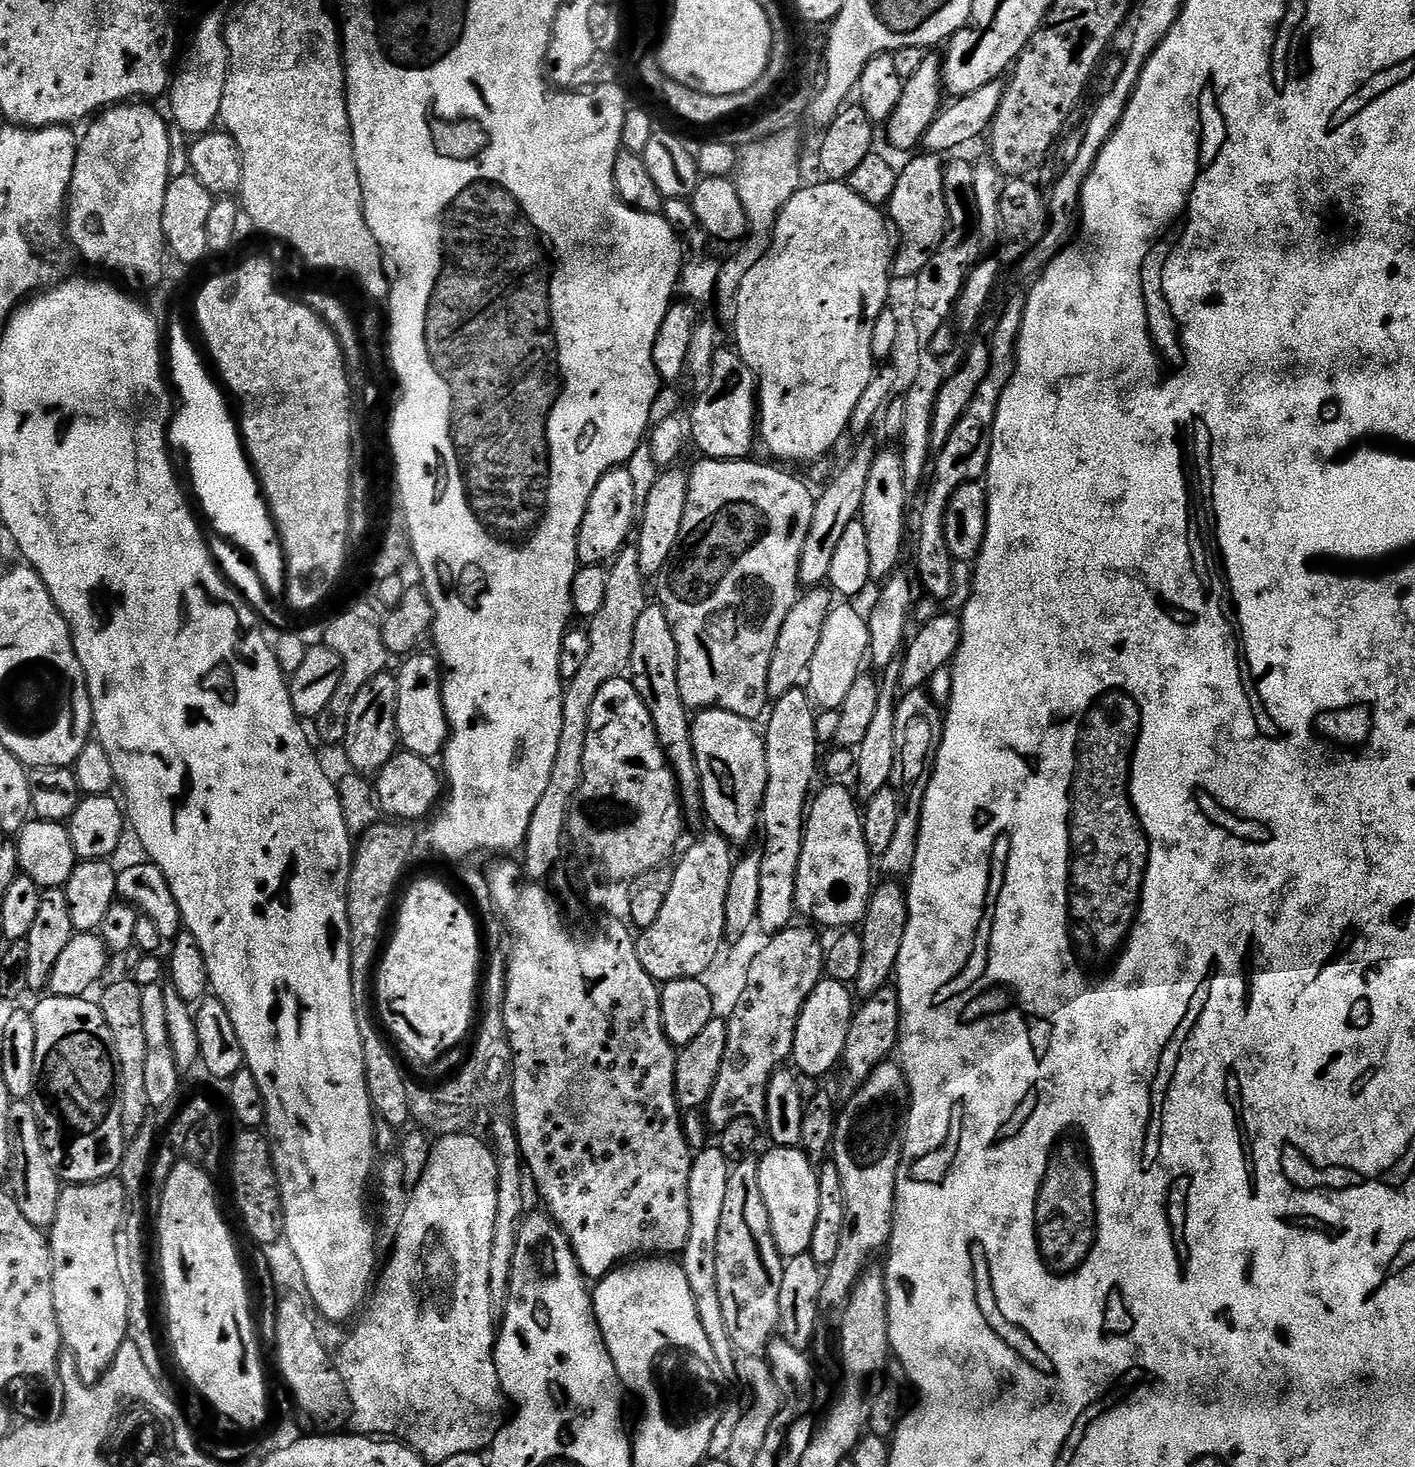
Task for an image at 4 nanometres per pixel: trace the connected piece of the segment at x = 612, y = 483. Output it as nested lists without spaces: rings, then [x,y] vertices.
[[[627,467],[611,468],[594,486],[582,526],[576,535],[576,558],[581,565],[607,565],[624,551],[627,535],[638,520],[638,501],[634,494],[634,482],[630,479]]]

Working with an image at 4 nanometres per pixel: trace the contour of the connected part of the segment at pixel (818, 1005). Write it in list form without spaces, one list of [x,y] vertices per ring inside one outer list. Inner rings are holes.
[[[821,978],[818,986],[814,986],[810,998],[806,998],[802,1014],[798,1018],[790,1057],[791,1063],[796,1063],[806,1075],[824,1076],[835,1064],[837,1067],[841,1063],[846,1046],[846,1034],[852,1025],[852,1000],[854,1001],[854,996],[849,985],[827,978]]]

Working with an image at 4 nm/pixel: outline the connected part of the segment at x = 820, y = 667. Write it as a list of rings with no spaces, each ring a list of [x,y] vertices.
[[[837,603],[828,612],[826,626],[822,626],[822,636],[818,638],[818,648],[814,650],[814,658],[808,667],[806,688],[817,709],[839,709],[846,702],[846,694],[850,686],[854,686],[854,678],[862,675],[863,664],[868,656],[868,621],[865,613],[851,608],[851,603]]]

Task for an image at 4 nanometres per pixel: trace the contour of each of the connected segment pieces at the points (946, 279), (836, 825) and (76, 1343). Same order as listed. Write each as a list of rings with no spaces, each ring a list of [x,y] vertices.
[[[956,160],[945,165],[944,191],[947,194],[948,229],[930,262],[917,273],[917,300],[913,317],[917,335],[923,346],[931,345],[938,330],[944,328],[949,323],[947,320],[953,317],[956,302],[964,288],[964,281],[983,255],[982,236],[974,224],[976,214],[980,212],[976,196],[978,185],[970,163]]]
[[[828,782],[825,785],[820,793],[817,791],[811,797],[804,821],[796,907],[801,917],[809,916],[813,920],[813,925],[848,930],[863,921],[868,902],[872,899],[874,857],[866,846],[862,808],[857,797],[849,789],[848,793],[843,783]]]
[[[109,1178],[107,1180],[96,1180],[92,1184],[69,1184],[61,1191],[60,1202],[58,1204],[58,1214],[50,1229],[50,1243],[52,1245],[52,1265],[54,1266],[54,1310],[58,1310],[58,1326],[62,1330],[64,1348],[72,1351],[72,1356],[76,1359],[76,1372],[85,1380],[84,1384],[91,1386],[99,1383],[105,1372],[111,1368],[115,1362],[119,1347],[128,1340],[127,1318],[128,1300],[125,1283],[122,1282],[121,1271],[118,1270],[118,1252],[115,1249],[115,1235],[118,1234],[124,1222],[125,1209],[128,1207],[128,1195],[124,1189],[124,1183],[119,1178]]]

